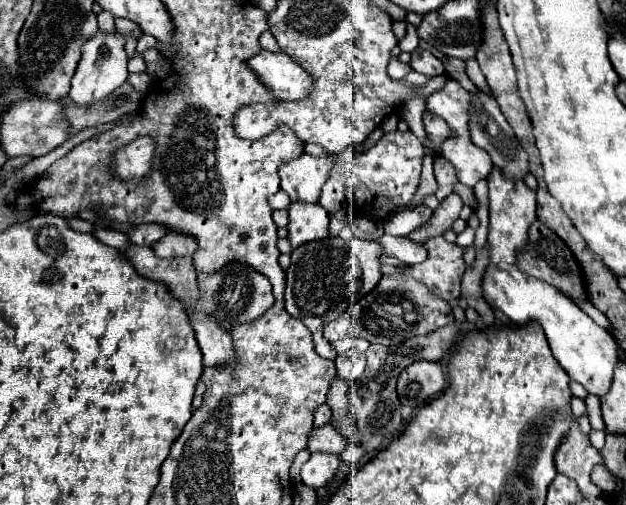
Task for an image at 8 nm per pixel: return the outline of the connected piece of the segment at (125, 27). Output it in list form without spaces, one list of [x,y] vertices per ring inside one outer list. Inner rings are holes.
[[[114,18],[114,22],[116,22],[116,28],[118,28],[118,34],[134,34],[136,38],[142,34],[142,30],[138,28],[138,24],[134,24],[134,22],[130,22],[130,20],[124,20],[124,18]]]

